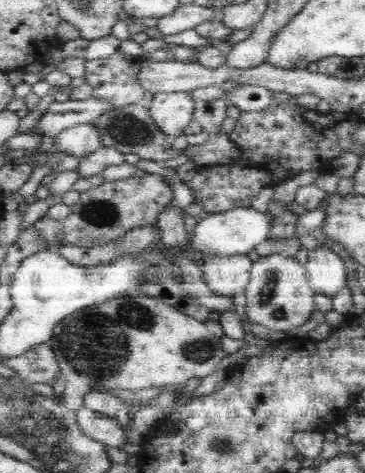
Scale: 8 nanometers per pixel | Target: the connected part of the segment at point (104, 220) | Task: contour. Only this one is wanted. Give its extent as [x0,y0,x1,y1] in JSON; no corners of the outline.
[62,173,173,247]

